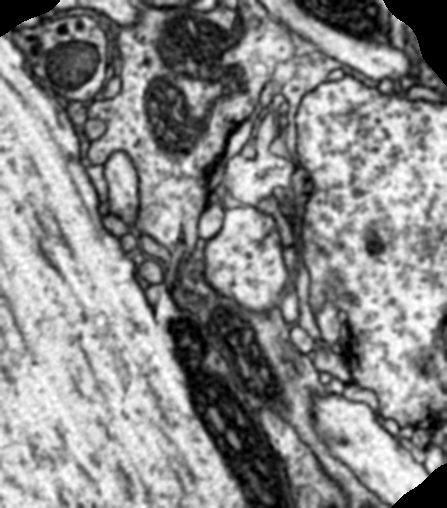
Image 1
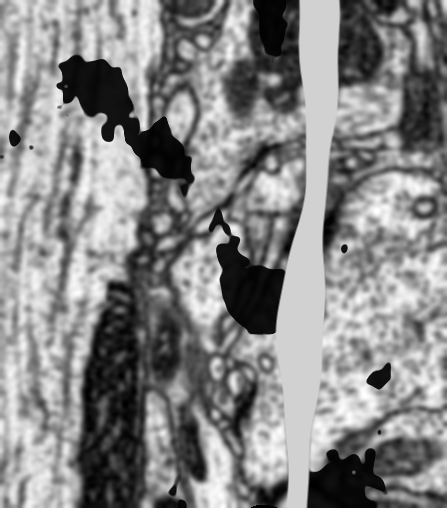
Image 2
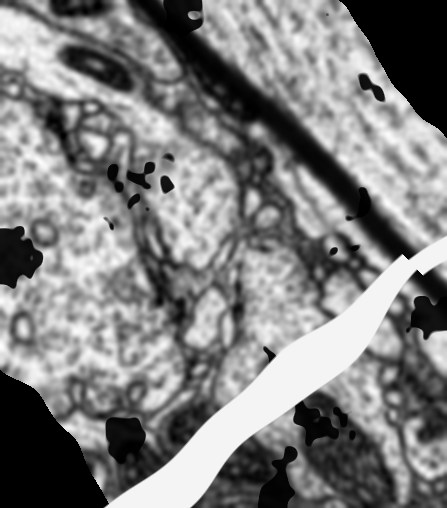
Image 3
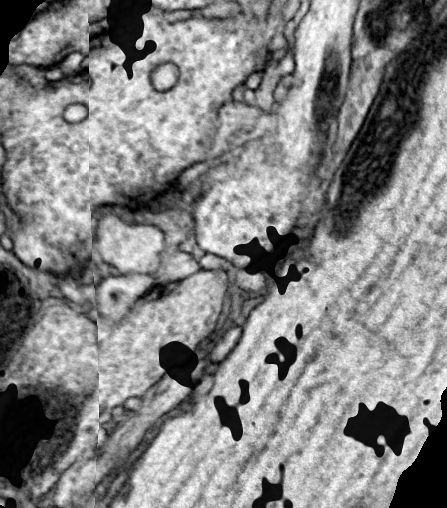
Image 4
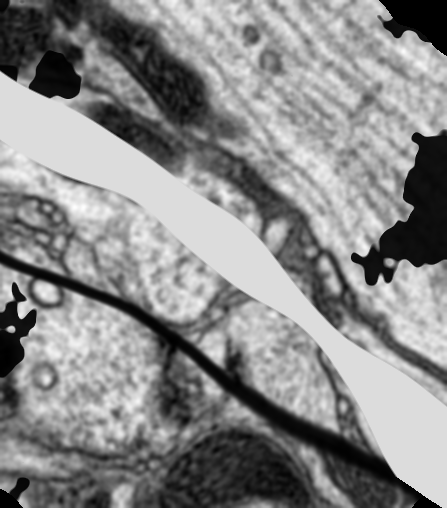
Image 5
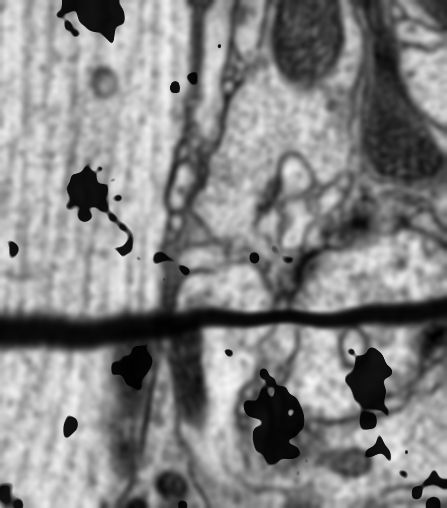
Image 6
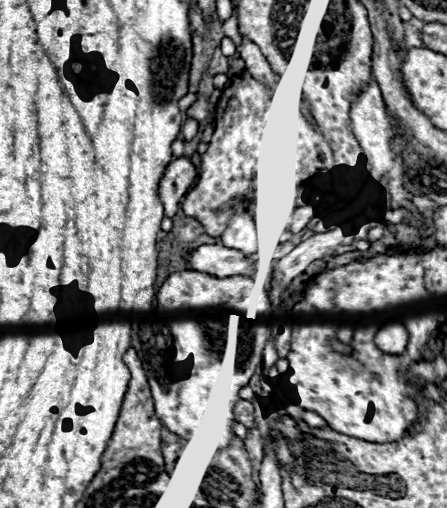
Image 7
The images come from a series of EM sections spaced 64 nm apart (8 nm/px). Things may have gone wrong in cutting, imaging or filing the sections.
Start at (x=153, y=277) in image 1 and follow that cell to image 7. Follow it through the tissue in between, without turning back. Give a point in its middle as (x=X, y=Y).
(x=209, y=259)

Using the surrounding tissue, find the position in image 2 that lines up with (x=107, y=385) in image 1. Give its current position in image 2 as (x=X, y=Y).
(x=39, y=307)

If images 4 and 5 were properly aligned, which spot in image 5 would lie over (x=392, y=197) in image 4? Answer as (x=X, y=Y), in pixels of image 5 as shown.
(x=214, y=75)

